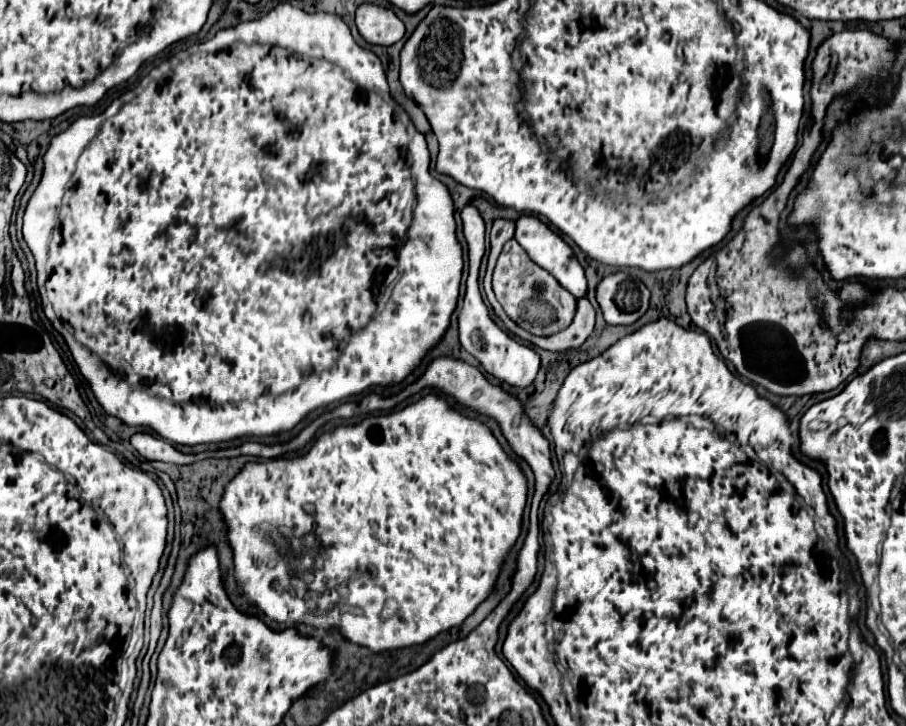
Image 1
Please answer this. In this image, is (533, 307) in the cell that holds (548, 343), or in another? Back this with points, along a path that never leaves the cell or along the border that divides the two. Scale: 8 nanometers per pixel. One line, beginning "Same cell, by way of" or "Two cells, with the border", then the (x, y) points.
Two cells, with the border (501, 305), (503, 311), (519, 327), (528, 331), (531, 335), (550, 337), (555, 335), (555, 333), (560, 333), (573, 322), (577, 310), (577, 300)

